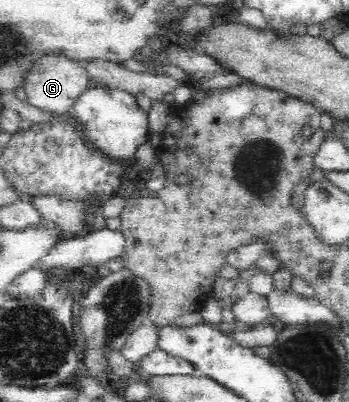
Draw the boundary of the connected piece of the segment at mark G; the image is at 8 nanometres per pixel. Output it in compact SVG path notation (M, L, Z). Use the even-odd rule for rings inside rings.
M44 57L36 63L32 72L28 73L24 92L29 105L60 115L69 112L89 86L91 81L82 64L65 57Z

